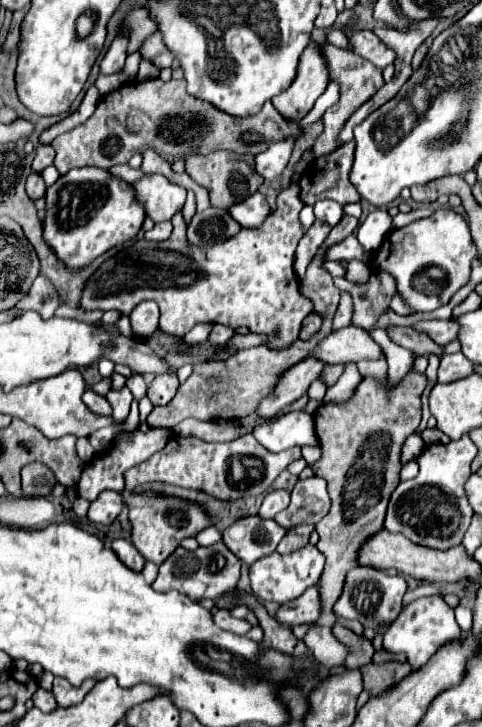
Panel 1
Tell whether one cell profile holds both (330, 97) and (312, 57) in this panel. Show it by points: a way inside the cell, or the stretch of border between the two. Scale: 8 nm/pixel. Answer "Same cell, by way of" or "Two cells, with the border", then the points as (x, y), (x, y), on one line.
Two cells, with the border (297, 120), (304, 118), (312, 110), (316, 100), (326, 91), (332, 79)

